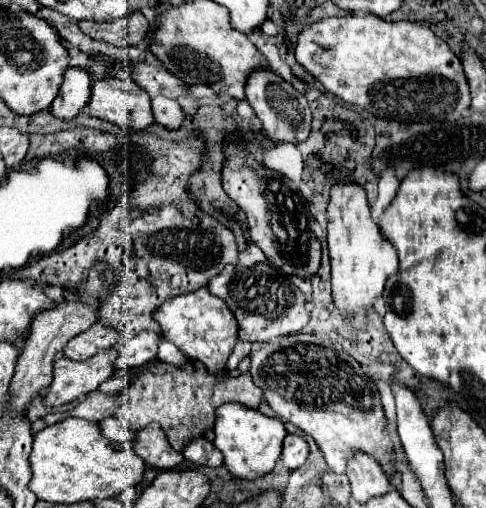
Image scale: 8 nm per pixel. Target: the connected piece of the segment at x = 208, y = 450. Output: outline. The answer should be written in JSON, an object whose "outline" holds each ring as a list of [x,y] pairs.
{"outline":[[[204,438],[190,440],[183,450],[183,455],[186,460],[198,466],[210,466],[210,468],[222,466],[222,454]]]}

